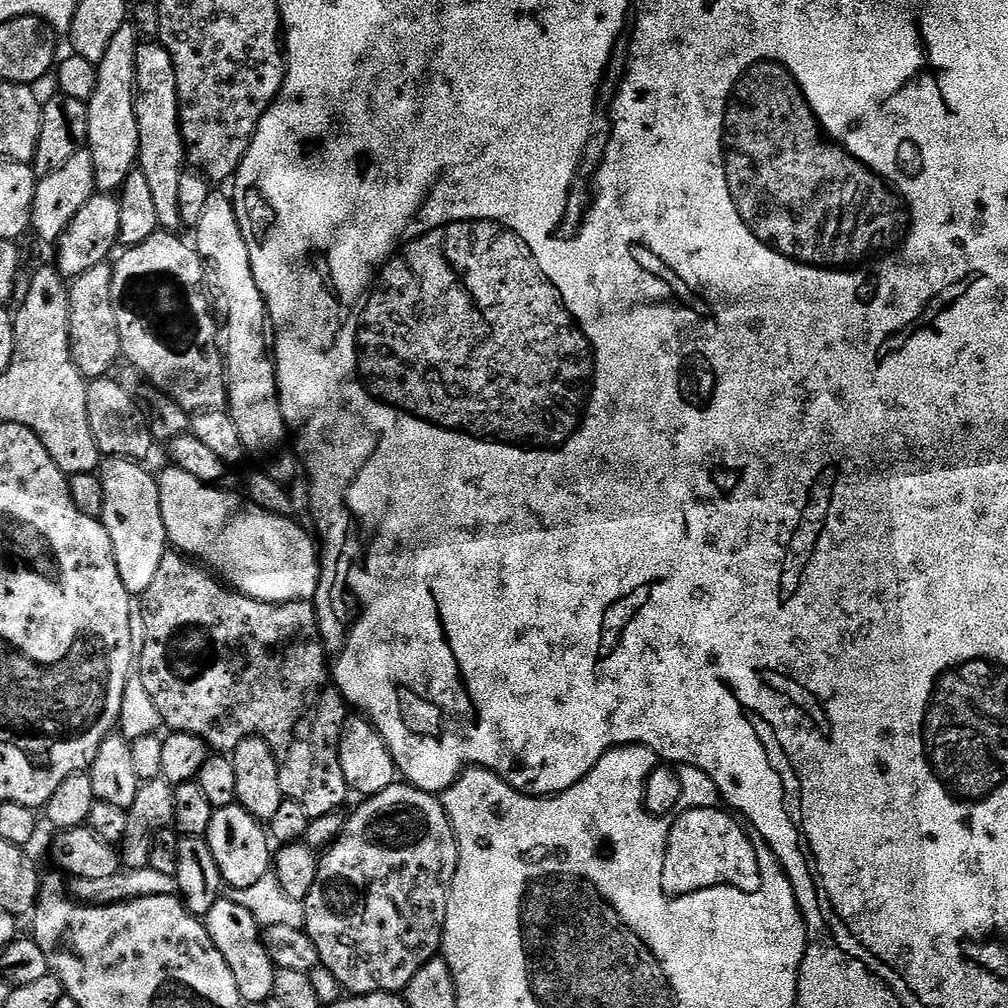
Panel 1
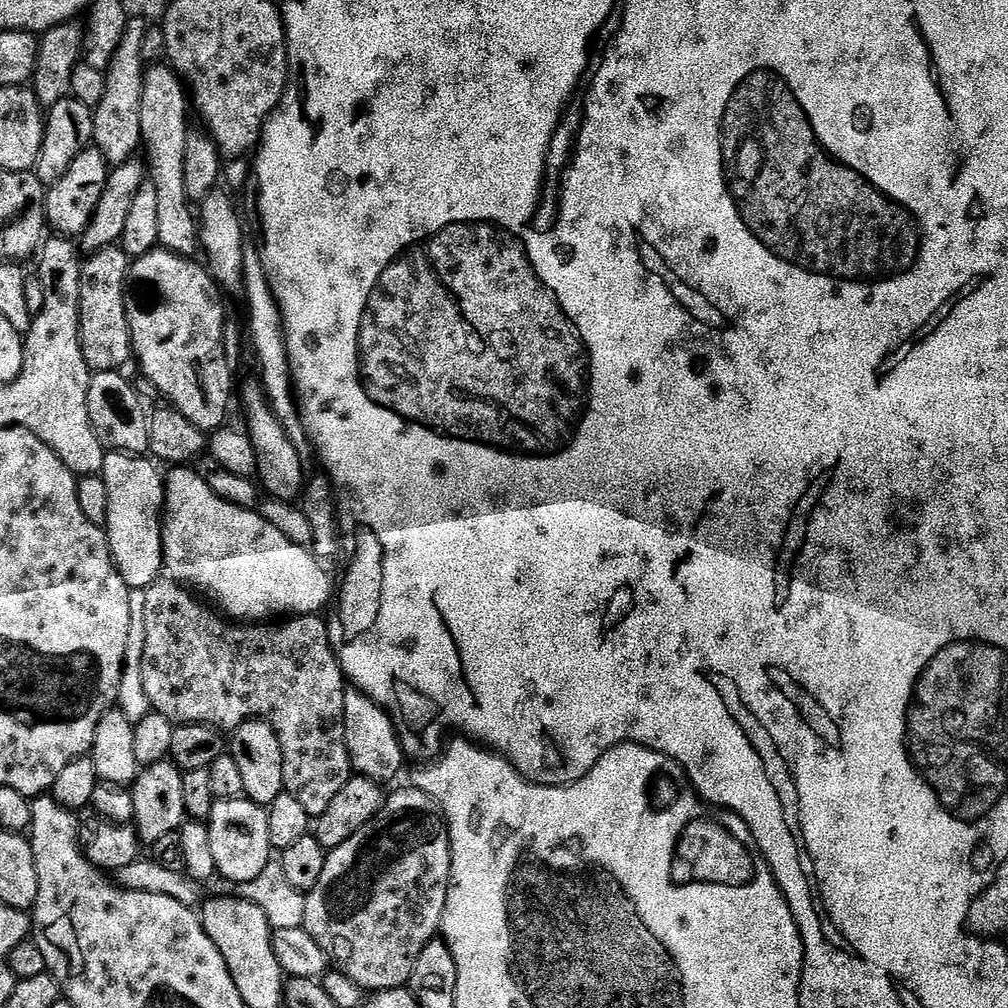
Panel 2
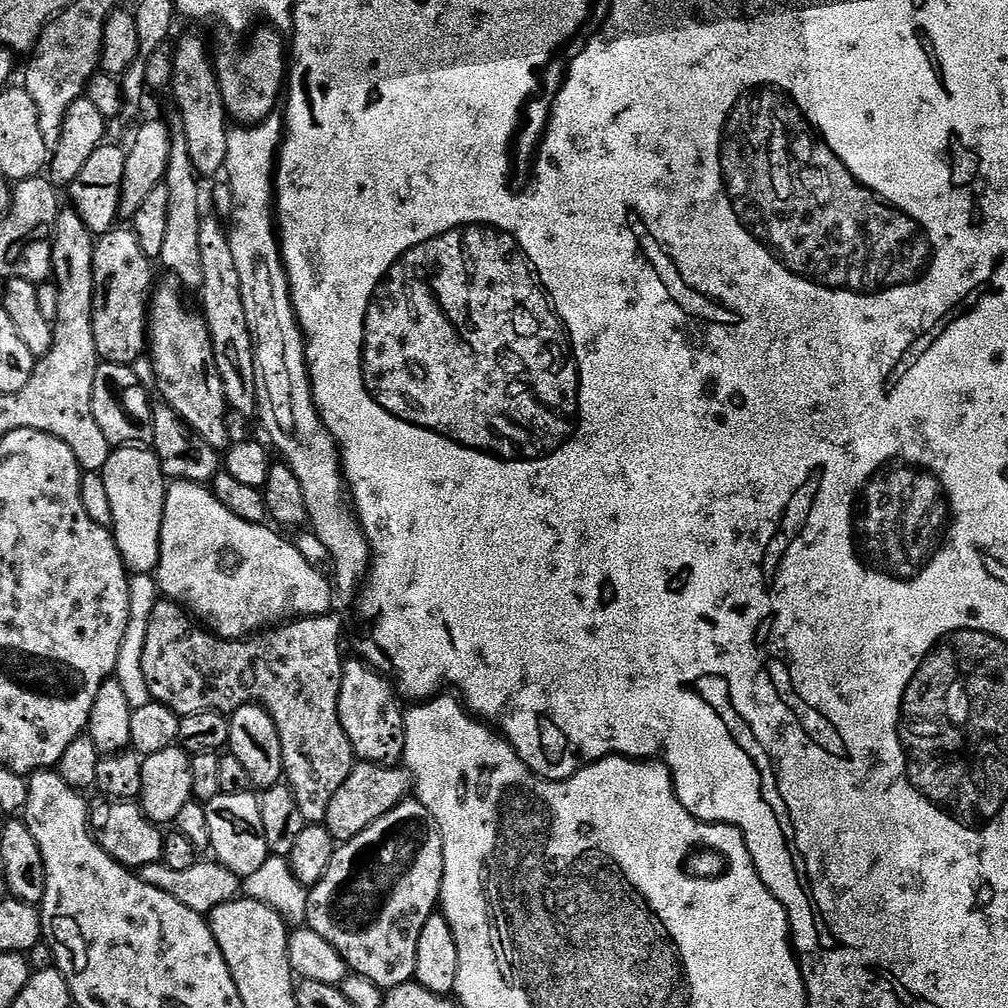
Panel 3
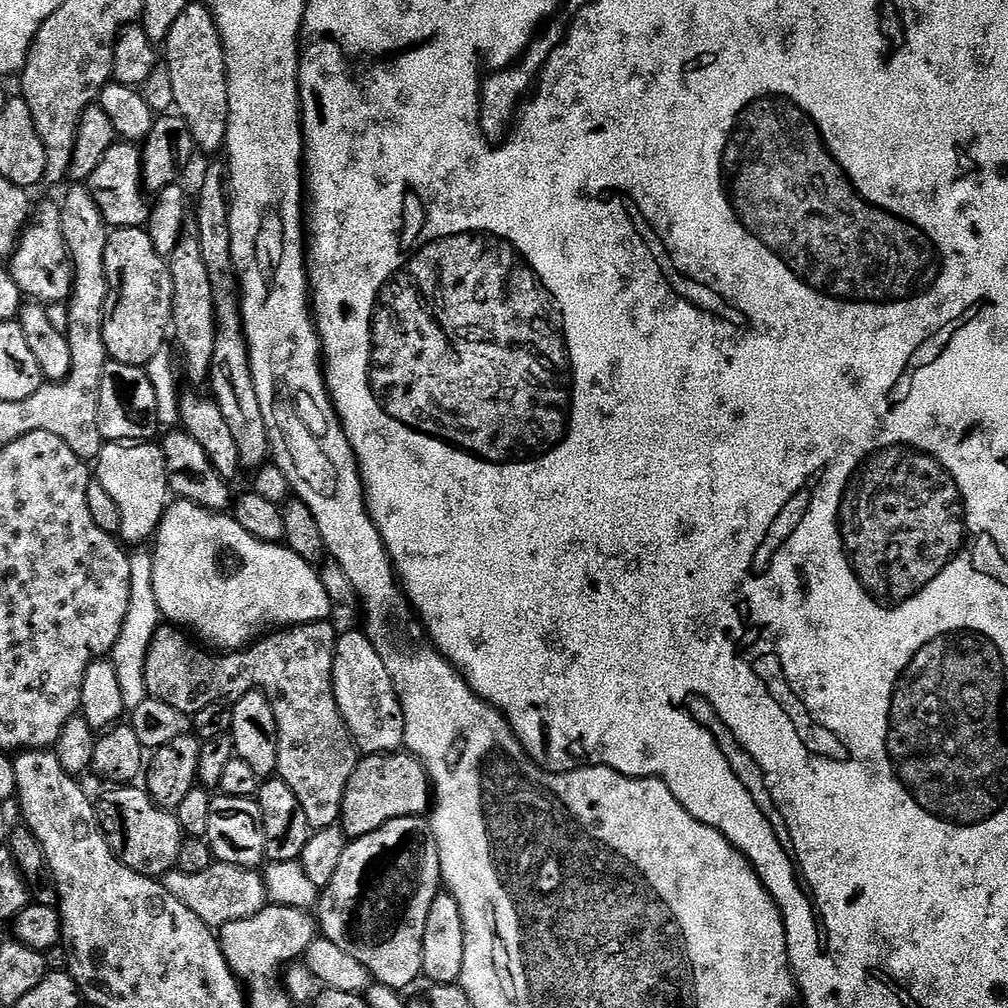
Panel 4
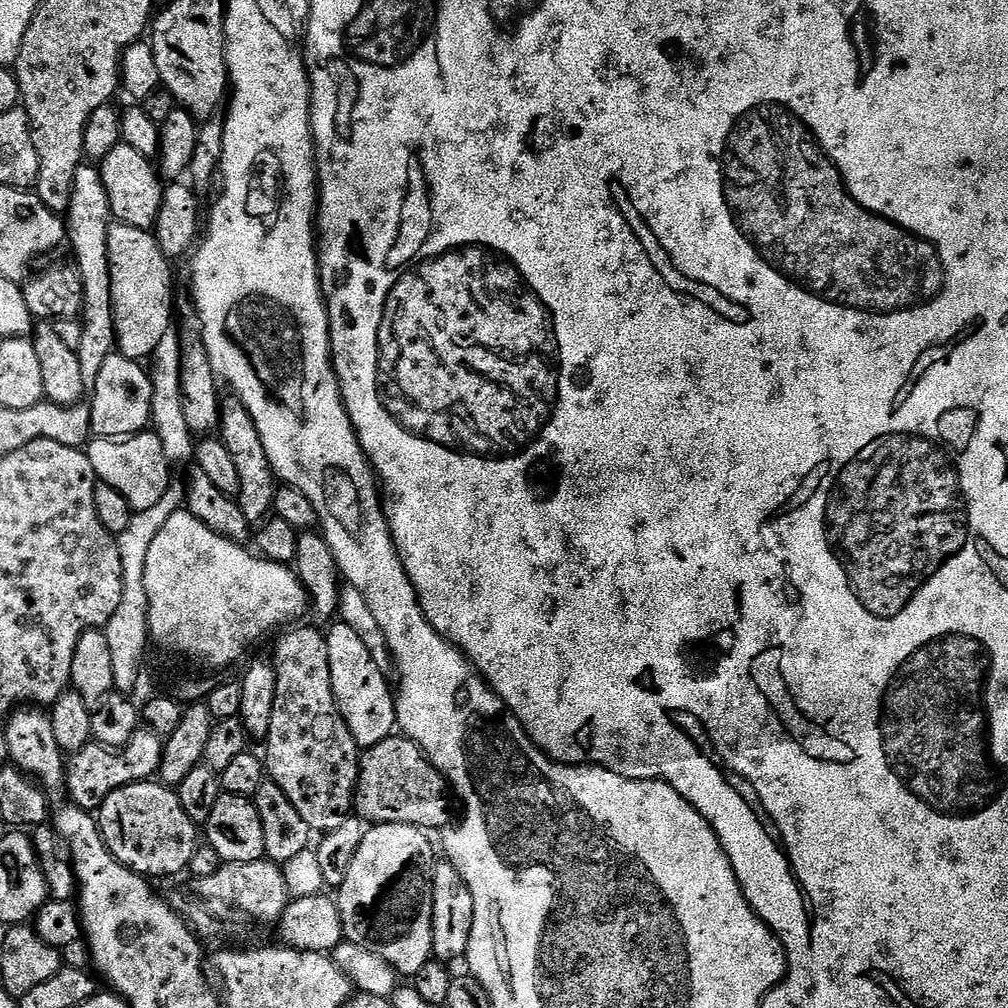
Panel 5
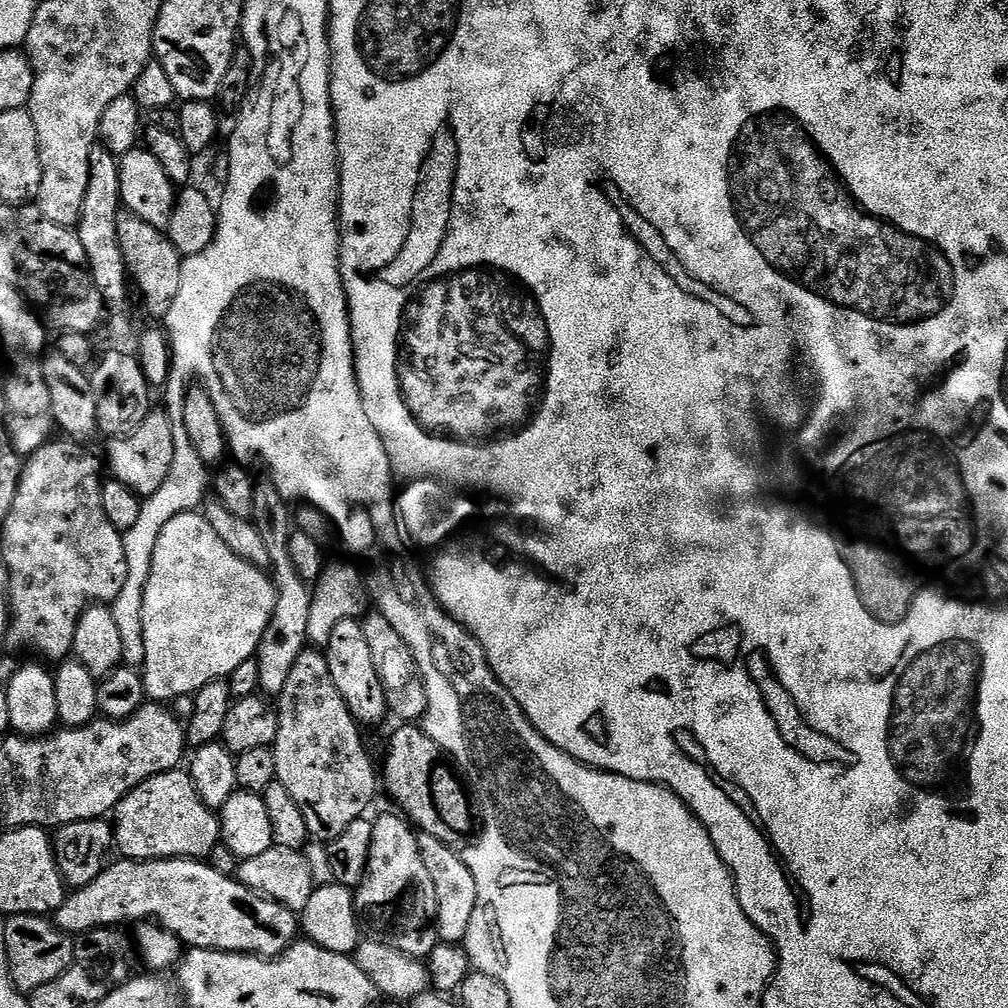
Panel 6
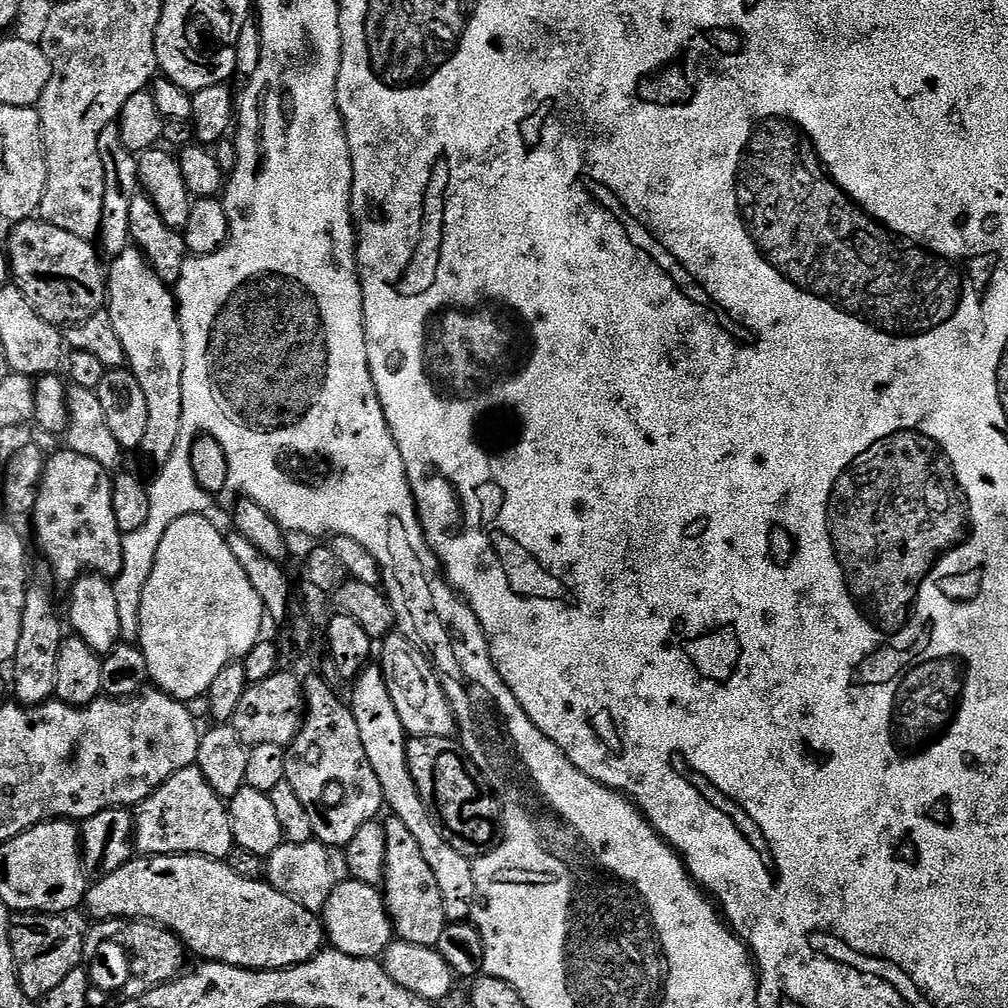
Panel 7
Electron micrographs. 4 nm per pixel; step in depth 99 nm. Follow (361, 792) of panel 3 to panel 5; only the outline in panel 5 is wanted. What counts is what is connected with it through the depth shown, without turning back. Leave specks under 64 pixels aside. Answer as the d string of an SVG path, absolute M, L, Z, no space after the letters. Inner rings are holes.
M393 734L378 742L378 746L363 749L354 812L369 825L409 824L425 830L444 830L453 823L452 800L454 804L454 792L448 779L407 736Z

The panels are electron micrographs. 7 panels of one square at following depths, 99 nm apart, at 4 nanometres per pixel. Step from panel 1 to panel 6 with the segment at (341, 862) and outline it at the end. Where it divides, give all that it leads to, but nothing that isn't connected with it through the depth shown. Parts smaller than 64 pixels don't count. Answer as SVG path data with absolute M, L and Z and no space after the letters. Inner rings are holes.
M403 815L375 817L372 826L370 858L366 874L355 889L356 910L363 923L372 927L371 935L383 944L389 944L394 950L411 956L413 960L423 961L428 958L438 945L436 934L436 895L434 882L430 882L430 873L426 871L426 862L418 850L417 833L413 825Z

